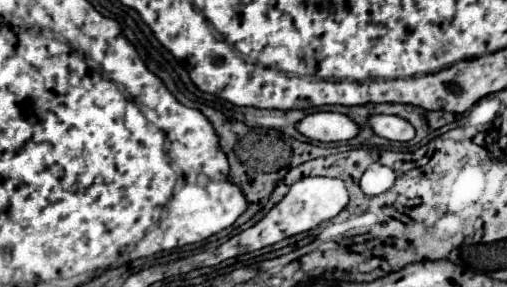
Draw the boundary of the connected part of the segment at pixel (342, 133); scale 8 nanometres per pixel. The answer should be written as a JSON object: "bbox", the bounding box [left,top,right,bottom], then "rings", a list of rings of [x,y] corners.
{"bbox":[299,113,359,141],"rings":[[[309,113],[299,121],[299,133],[315,141],[349,141],[359,127],[341,113]]]}

